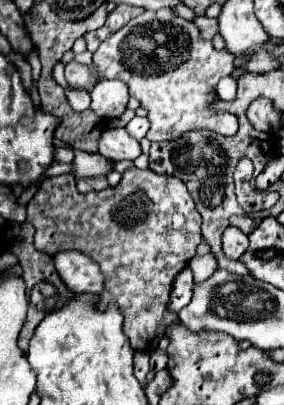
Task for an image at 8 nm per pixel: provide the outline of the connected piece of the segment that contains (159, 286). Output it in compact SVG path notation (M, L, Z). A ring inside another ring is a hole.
M131 167L123 173L123 179L117 187L107 187L99 193L81 195L75 189L73 175L57 175L43 179L43 187L37 189L33 199L27 203L27 221L35 227L35 247L47 255L53 255L61 249L77 249L91 259L95 259L105 277L103 293L99 293L101 303L115 303L125 321L123 331L131 341L135 351L151 351L159 337L159 327L163 333L179 323L179 315L169 311L169 295L175 277L181 269L187 267L187 261L195 257L197 245L201 243L201 215L195 209L195 203L177 177L159 175L151 169Z

